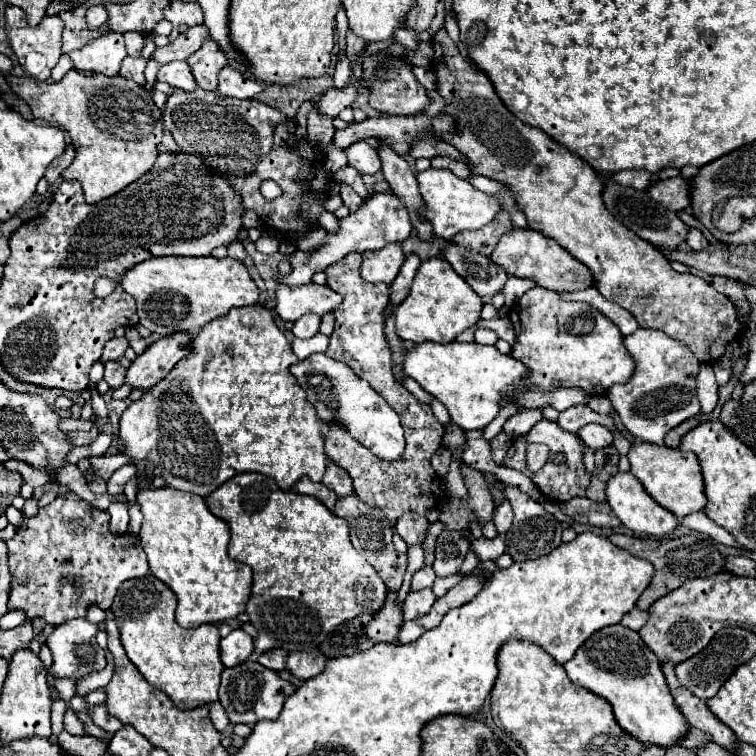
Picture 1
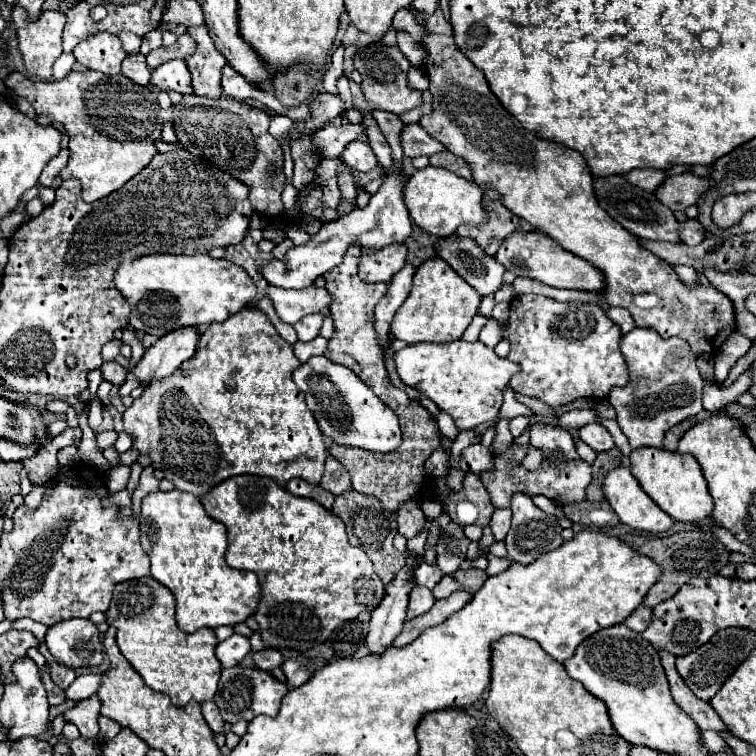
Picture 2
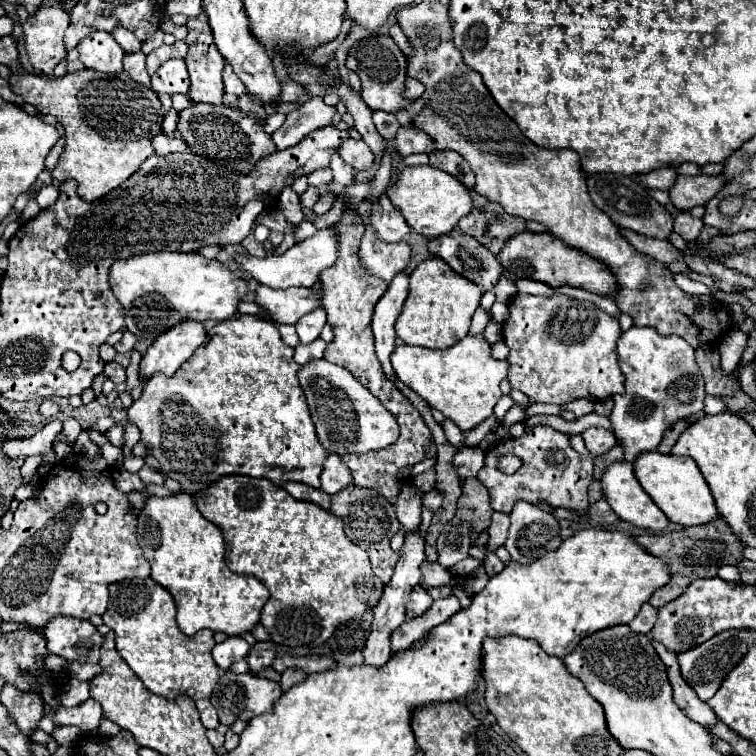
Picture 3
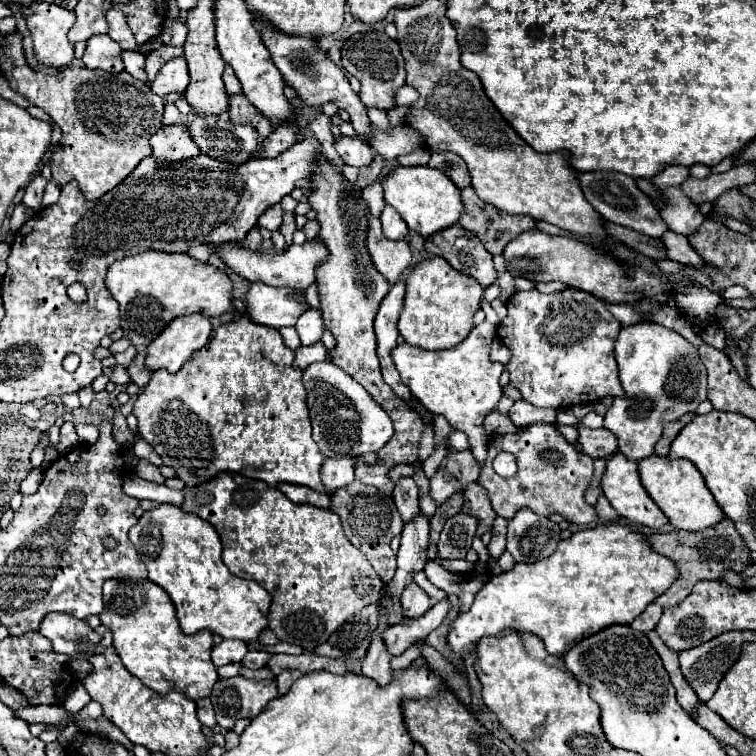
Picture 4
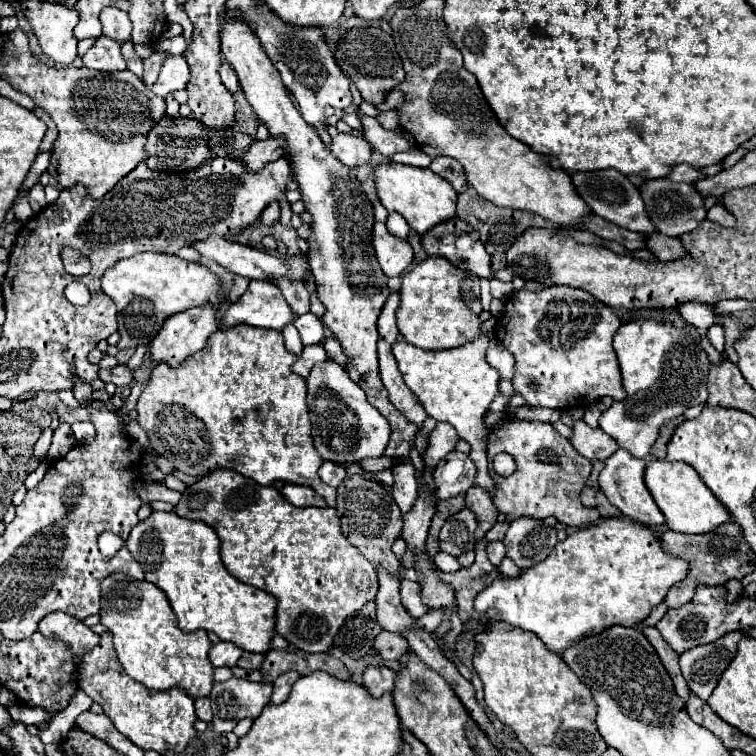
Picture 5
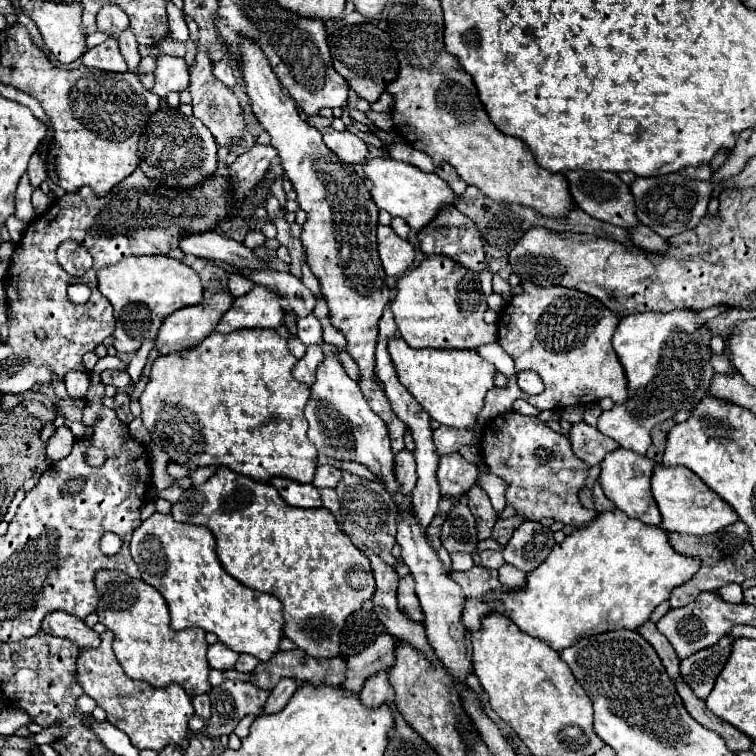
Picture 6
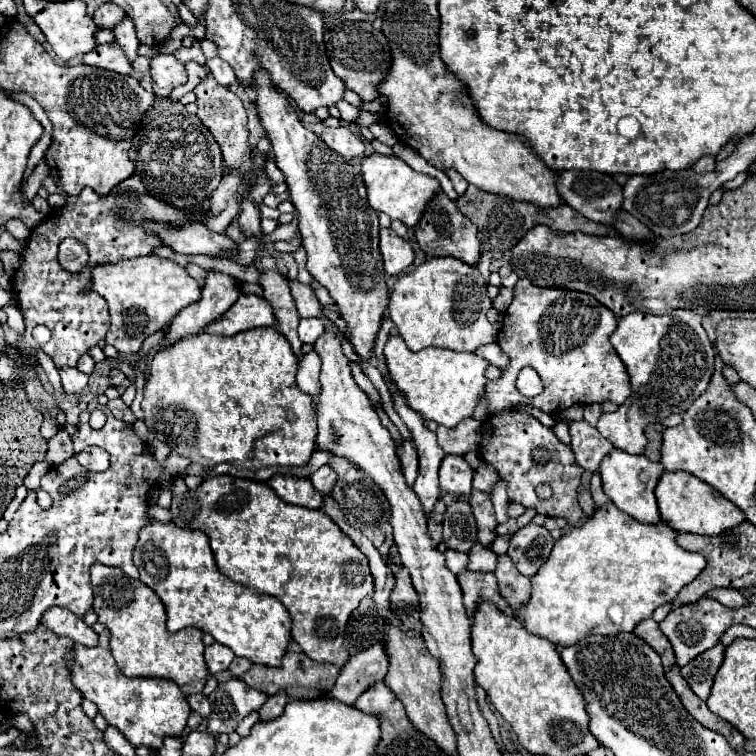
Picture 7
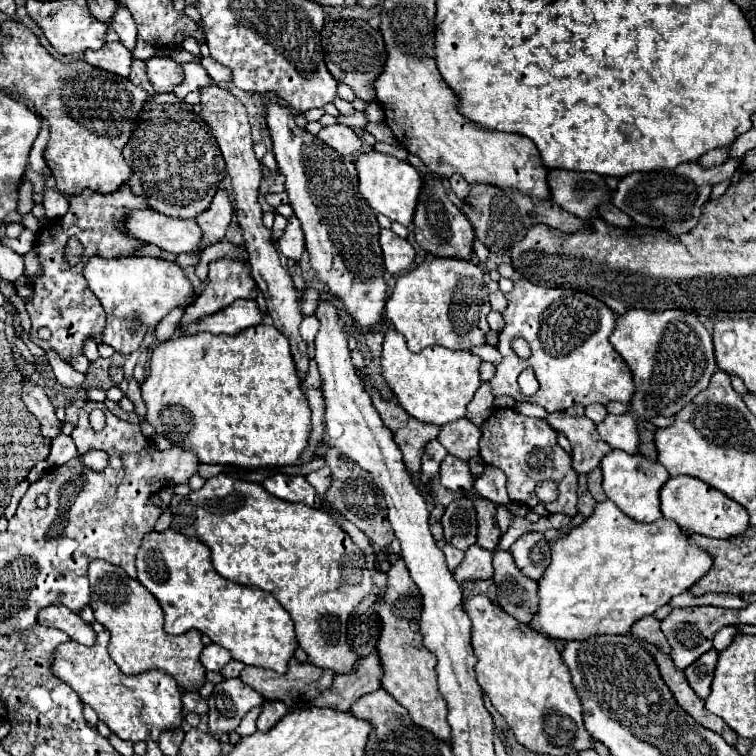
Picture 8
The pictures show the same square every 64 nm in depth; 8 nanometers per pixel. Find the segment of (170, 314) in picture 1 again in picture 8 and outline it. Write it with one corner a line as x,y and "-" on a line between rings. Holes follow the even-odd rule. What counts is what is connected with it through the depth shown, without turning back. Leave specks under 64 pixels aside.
90,256
84,266
84,278
90,290
100,300
106,312
106,328
102,342
110,344
122,354
132,354
140,348
146,332
156,326
172,308
186,304
192,298
192,284
184,276
182,268
174,262
162,258
140,258
140,256
120,256
120,258
96,258

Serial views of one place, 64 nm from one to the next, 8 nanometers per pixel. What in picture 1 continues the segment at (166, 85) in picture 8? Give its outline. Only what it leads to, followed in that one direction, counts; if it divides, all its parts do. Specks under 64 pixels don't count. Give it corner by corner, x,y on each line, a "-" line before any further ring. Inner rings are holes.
168,62
168,64
160,66
156,80
166,82
168,86
172,86
176,90
192,92
196,88
196,82
192,80
192,72
186,62

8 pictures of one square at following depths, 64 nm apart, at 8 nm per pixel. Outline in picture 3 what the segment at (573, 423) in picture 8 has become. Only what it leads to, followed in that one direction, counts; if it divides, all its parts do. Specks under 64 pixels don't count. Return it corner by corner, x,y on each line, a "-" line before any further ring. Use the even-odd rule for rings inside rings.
586,428
582,432
582,438
584,438
584,444
586,444
588,452
594,454
594,456
602,456
618,444
614,432
606,430
606,428

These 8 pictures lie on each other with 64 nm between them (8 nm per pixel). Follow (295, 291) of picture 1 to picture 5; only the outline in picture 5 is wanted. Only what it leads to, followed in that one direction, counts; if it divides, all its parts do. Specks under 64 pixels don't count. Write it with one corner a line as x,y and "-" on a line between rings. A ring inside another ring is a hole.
252,280
246,294
236,304
228,306
220,320
220,328
228,330
238,324
248,324
256,328
282,330
292,320
294,314
282,298
280,288
270,282

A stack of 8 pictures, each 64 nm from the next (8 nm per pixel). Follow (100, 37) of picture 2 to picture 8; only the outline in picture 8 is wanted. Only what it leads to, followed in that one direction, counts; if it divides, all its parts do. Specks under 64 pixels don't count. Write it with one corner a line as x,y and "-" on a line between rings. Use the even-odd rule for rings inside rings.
106,42
100,50
86,50
84,60
92,66
98,66
112,74
118,74
122,78
130,76
132,54
120,42

